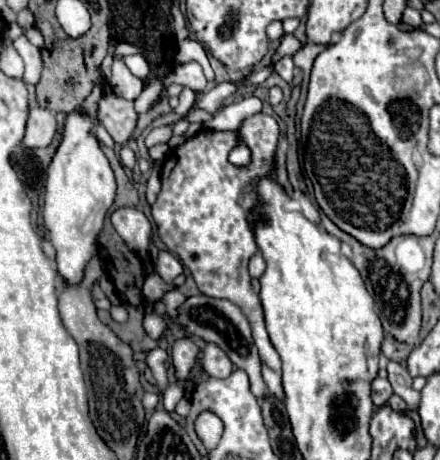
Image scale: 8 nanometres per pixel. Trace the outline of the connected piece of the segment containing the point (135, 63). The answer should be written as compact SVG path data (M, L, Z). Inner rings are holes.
M127 55L125 57L125 65L129 67L129 71L135 75L135 77L139 77L139 79L147 79L147 75L149 75L149 65L147 65L147 61L145 61L145 57L143 55Z

